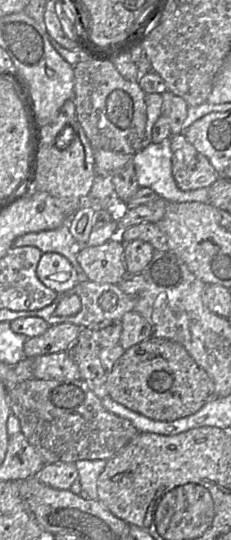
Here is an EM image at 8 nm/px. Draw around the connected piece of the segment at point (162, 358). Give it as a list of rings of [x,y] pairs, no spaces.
[[[151,336],[128,348],[108,371],[108,395],[128,409],[156,421],[175,421],[194,414],[215,398],[215,387],[179,343]]]

